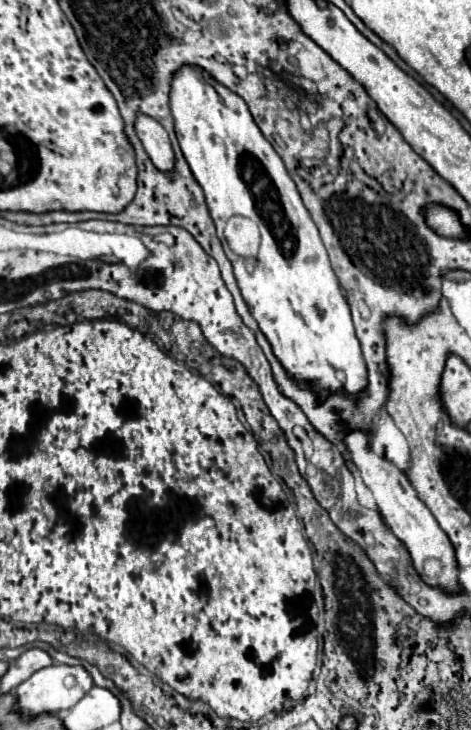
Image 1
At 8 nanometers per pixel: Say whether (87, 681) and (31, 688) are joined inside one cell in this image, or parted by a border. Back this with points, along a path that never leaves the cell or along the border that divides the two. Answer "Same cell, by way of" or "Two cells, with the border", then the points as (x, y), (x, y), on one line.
Same cell, by way of (71, 670), (52, 681)

